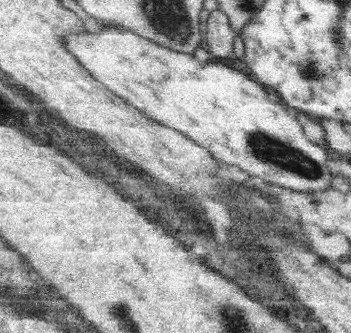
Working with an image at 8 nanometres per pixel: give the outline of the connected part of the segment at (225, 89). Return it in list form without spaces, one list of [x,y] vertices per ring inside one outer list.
[[[105,25],[101,32],[69,36],[65,44],[99,82],[105,82],[109,90],[119,94],[149,118],[173,127],[200,143],[216,159],[237,166],[251,177],[257,176],[296,192],[329,190],[333,176],[327,166],[329,156],[325,148],[305,136],[299,120],[287,114],[283,102],[277,104],[277,100],[271,100],[271,96],[267,96],[266,85],[259,84],[259,80],[253,82],[247,74],[225,64],[201,62],[194,54],[173,50],[123,27]]]

